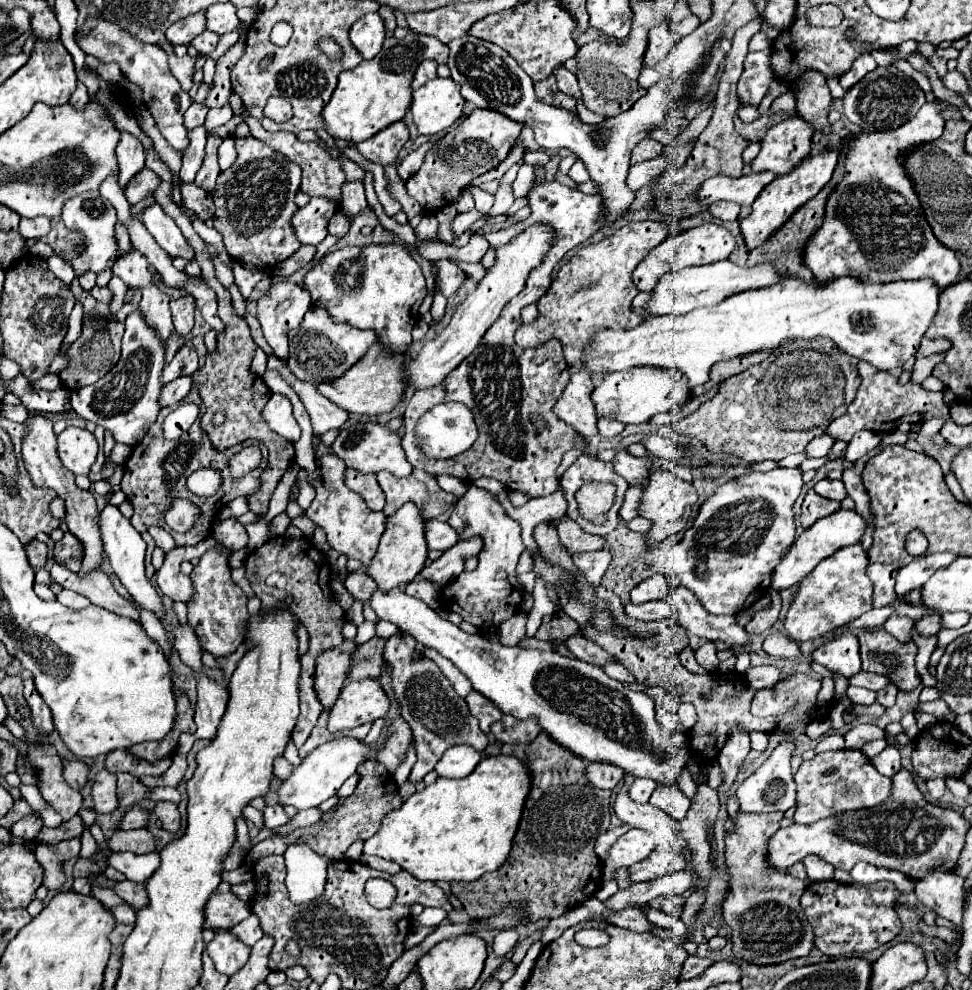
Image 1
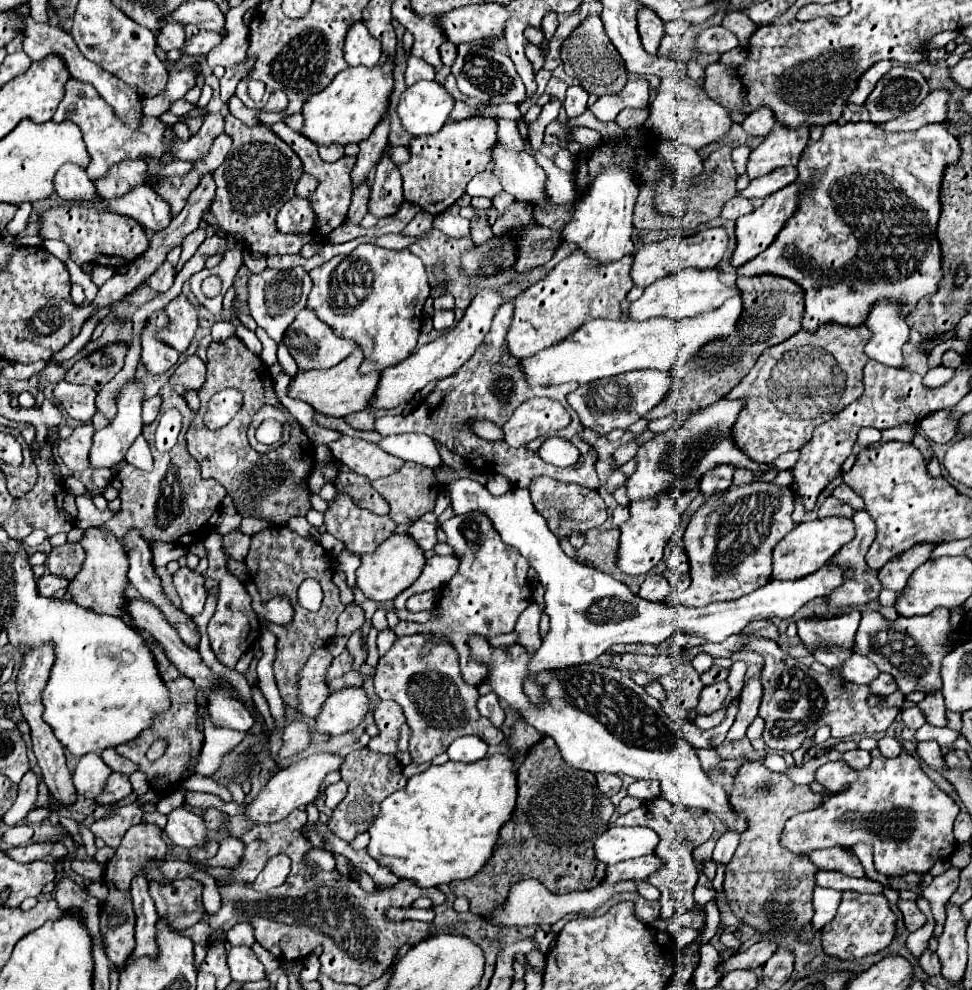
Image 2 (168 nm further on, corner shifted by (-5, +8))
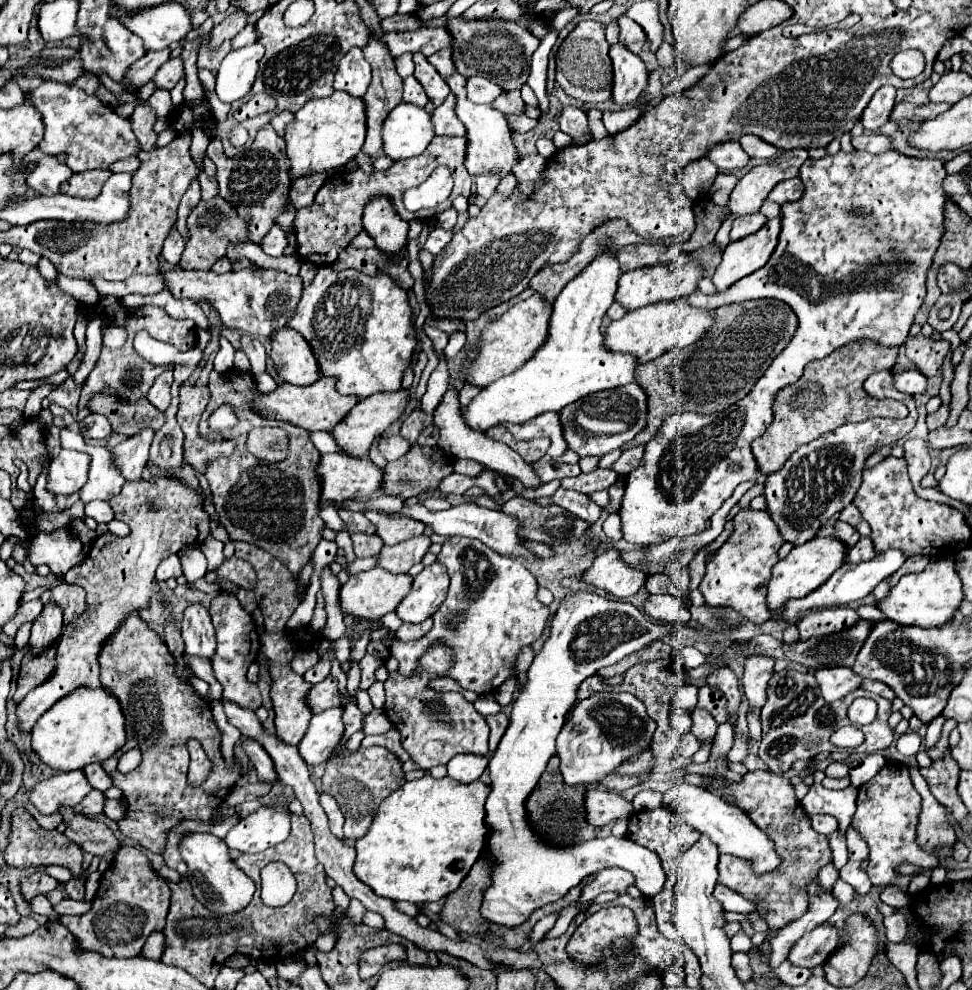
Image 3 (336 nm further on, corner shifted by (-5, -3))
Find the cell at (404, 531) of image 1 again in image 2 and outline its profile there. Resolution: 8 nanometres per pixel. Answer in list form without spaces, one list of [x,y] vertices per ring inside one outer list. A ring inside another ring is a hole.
[[[394,534],[388,540],[384,540],[372,554],[364,554],[360,558],[360,566],[356,570],[356,586],[374,602],[388,602],[394,600],[400,592],[404,592],[410,584],[416,582],[424,568],[424,552],[408,540],[408,534]]]

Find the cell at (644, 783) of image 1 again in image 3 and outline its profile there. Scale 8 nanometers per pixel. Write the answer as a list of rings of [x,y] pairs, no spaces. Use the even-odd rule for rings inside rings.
[[[644,789],[632,799],[632,807],[634,807],[636,813],[656,809],[656,807],[660,807],[660,803],[662,803],[662,793],[652,791],[652,789]]]

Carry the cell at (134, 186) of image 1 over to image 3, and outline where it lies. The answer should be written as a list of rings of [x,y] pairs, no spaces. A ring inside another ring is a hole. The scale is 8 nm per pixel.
[[[102,169],[76,173],[62,185],[62,193],[72,195],[72,197],[94,199],[102,191],[102,185],[108,181],[110,175],[112,175],[112,171],[102,171]]]

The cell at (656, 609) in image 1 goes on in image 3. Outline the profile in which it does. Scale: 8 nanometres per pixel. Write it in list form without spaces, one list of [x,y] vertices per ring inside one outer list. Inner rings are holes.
[[[740,509],[734,515],[734,531],[726,543],[712,553],[706,561],[706,575],[700,583],[700,593],[704,595],[706,607],[730,607],[750,619],[752,623],[764,623],[770,619],[766,605],[766,585],[770,581],[770,571],[778,561],[778,549],[784,539],[776,531],[776,523],[768,511]]]

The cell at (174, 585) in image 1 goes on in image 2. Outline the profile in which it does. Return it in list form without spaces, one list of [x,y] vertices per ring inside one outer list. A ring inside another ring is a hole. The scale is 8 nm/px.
[[[180,568],[174,574],[174,586],[178,590],[178,596],[182,598],[182,612],[190,618],[198,616],[204,610],[206,602],[206,588],[204,588],[204,578],[202,574],[190,570],[190,568]]]

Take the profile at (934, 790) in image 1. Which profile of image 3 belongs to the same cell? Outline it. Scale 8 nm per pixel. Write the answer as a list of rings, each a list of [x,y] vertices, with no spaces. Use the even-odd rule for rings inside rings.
[[[936,717],[934,721],[928,723],[928,729],[926,729],[926,737],[924,737],[924,749],[930,751],[934,747],[934,743],[940,739],[940,731],[942,731],[942,723],[944,723],[944,717]]]

